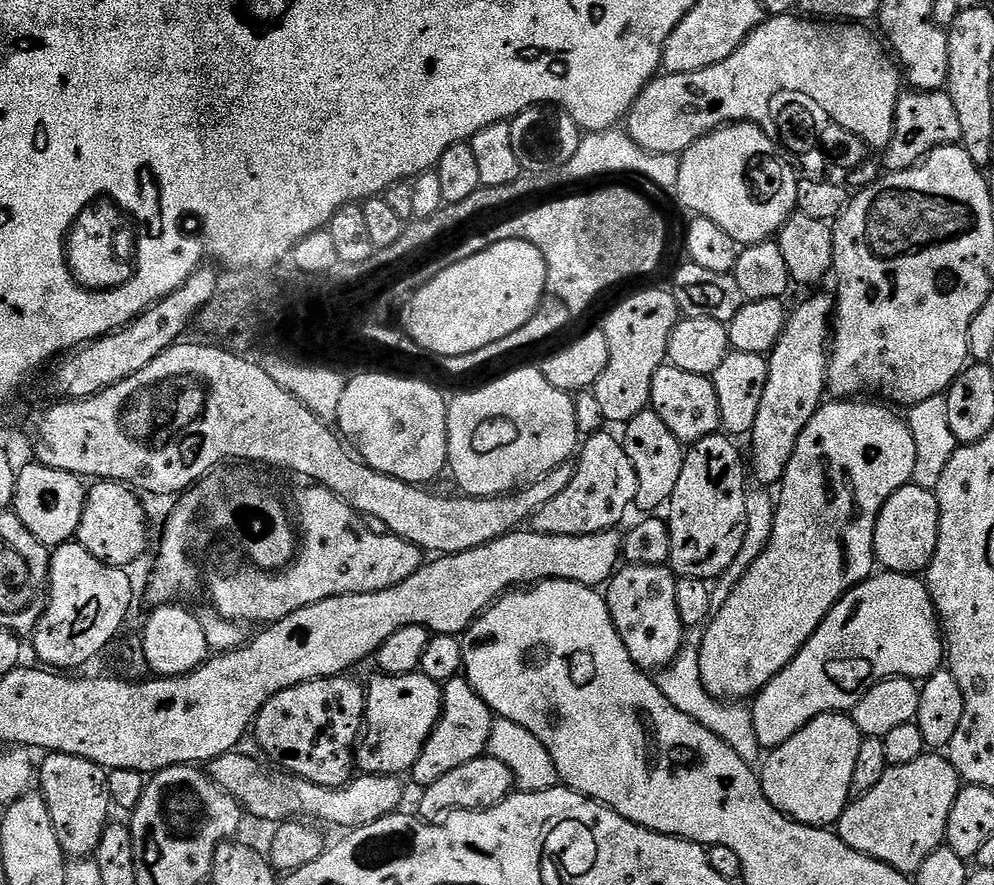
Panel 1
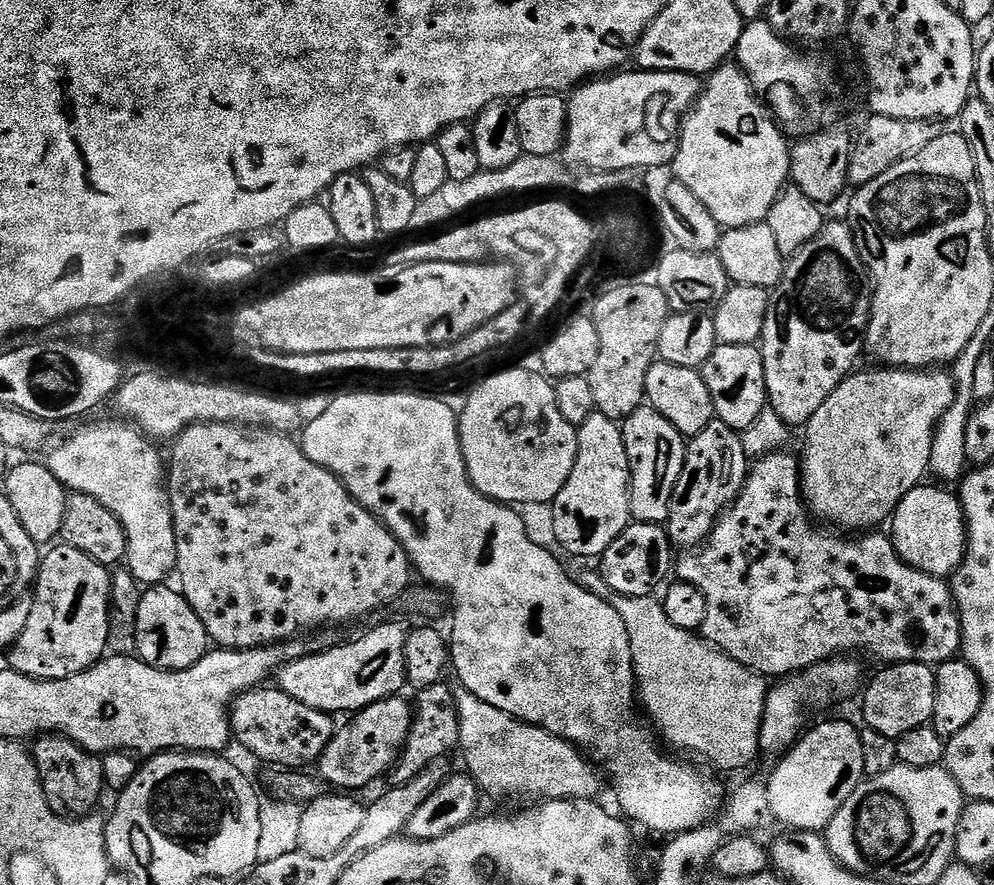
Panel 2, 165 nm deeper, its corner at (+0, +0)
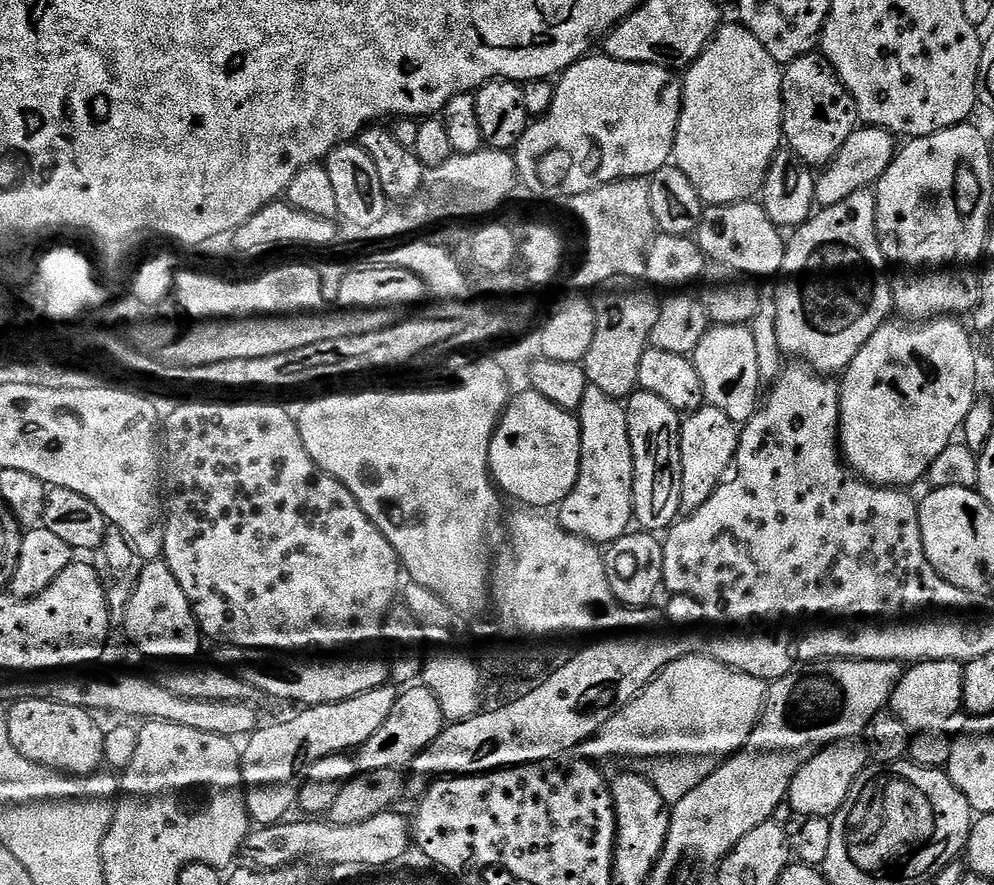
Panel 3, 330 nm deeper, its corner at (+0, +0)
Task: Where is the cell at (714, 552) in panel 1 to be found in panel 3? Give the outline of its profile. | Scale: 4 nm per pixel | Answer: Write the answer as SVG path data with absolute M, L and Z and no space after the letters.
M705 406L683 417L680 425L681 513L696 512L706 502L706 498L714 494L716 487L729 475L733 467L739 441L740 428L730 418L726 418L722 410Z

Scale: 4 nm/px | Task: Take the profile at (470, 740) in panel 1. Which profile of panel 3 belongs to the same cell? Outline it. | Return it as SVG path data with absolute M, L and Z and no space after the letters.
M408 686L397 695L394 710L382 722L382 727L376 731L360 748L355 749L354 759L357 773L373 772L374 770L394 770L404 772L411 769L414 758L442 734L446 726L442 706L438 706L438 698L428 688L423 686Z

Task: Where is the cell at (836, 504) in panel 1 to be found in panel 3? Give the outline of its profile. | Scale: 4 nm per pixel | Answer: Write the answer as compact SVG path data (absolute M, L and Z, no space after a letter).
M941 318L938 320L925 320L923 322L899 322L892 324L886 322L858 350L858 354L848 364L842 373L840 386L840 451L842 459L849 469L862 480L869 484L878 484L882 488L907 489L908 484L916 484L923 481L928 475L931 463L934 462L942 450L946 450L948 444L957 439L958 433L963 429L966 422L966 414L970 414L970 406L978 398L976 392L976 352L972 349L972 340L968 337L969 329L960 325L961 321L956 318Z

